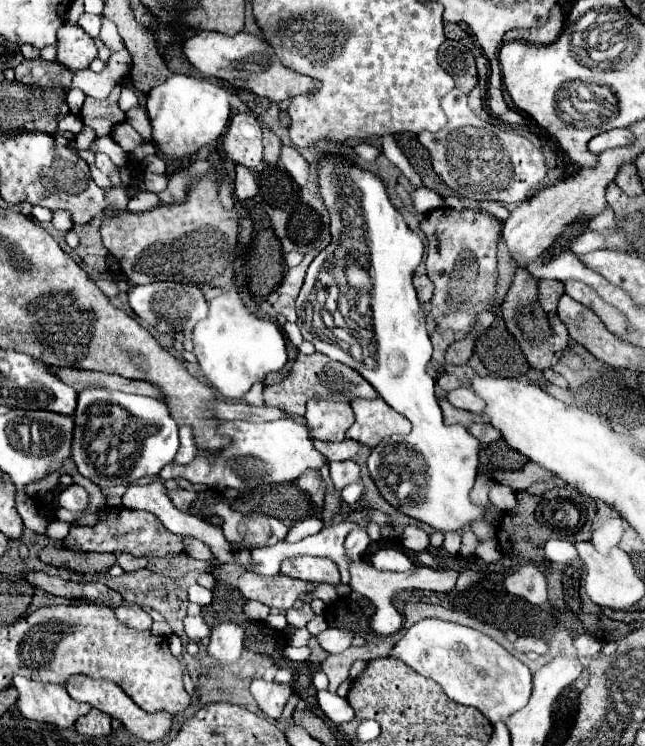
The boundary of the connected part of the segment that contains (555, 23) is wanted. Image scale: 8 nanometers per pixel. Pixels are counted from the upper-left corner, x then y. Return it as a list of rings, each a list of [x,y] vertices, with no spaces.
[[[555,5],[549,13],[549,19],[543,27],[537,29],[513,29],[505,33],[505,41],[527,41],[527,43],[535,43],[535,45],[545,45],[545,43],[553,43],[559,33],[563,29],[563,13],[561,7]]]

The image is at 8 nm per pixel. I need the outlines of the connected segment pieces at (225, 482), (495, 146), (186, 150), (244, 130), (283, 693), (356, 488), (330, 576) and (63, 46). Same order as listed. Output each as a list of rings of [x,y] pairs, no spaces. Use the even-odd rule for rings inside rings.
[[[277,419],[267,423],[251,423],[251,421],[223,421],[219,427],[221,435],[231,437],[231,445],[227,445],[221,455],[209,459],[205,455],[197,455],[191,465],[173,465],[161,469],[159,477],[163,480],[184,478],[191,483],[209,483],[211,489],[233,487],[237,491],[255,489],[259,485],[279,485],[293,483],[309,469],[321,469],[327,461],[321,455],[309,437],[305,425],[293,419]]]
[[[451,89],[443,97],[441,107],[447,115],[445,129],[437,133],[419,133],[419,143],[431,153],[433,169],[449,189],[467,199],[501,203],[521,203],[541,189],[541,181],[547,175],[545,159],[541,149],[527,137],[481,121],[469,109],[467,95],[459,89]]]
[[[171,75],[165,83],[147,93],[147,111],[151,119],[151,143],[167,159],[183,159],[221,137],[227,127],[231,107],[229,93],[209,81],[187,75]]]
[[[251,113],[233,115],[223,137],[223,151],[235,165],[257,167],[263,161],[261,123]]]
[[[253,681],[251,683],[251,695],[257,701],[259,709],[267,717],[281,717],[283,707],[287,699],[291,697],[291,687],[289,685],[279,685],[279,683],[269,683],[269,681]]]
[[[357,481],[357,483],[351,483],[351,485],[347,485],[345,489],[341,489],[341,499],[343,499],[345,503],[353,505],[353,503],[359,501],[361,493],[363,493],[363,483]]]
[[[293,557],[293,559],[283,559],[281,561],[281,573],[289,575],[289,577],[297,577],[297,579],[305,579],[305,581],[327,581],[333,583],[337,587],[337,593],[341,597],[349,595],[349,585],[339,585],[339,569],[331,559],[325,557]]]
[[[63,25],[57,33],[57,61],[71,71],[87,69],[89,63],[97,57],[95,41],[81,29],[73,25]]]

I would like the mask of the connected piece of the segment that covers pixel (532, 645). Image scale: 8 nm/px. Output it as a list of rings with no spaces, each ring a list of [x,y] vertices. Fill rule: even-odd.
[[[519,637],[519,639],[515,641],[515,649],[521,651],[521,653],[533,651],[533,653],[539,653],[539,655],[543,655],[543,653],[549,651],[547,643],[541,641],[541,639],[535,639],[535,637]]]

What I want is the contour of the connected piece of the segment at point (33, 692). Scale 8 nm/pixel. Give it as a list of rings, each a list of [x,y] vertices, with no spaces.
[[[21,675],[13,679],[13,685],[19,691],[17,707],[27,719],[65,729],[73,727],[81,715],[87,715],[91,711],[87,703],[73,701],[61,685],[37,683]]]

